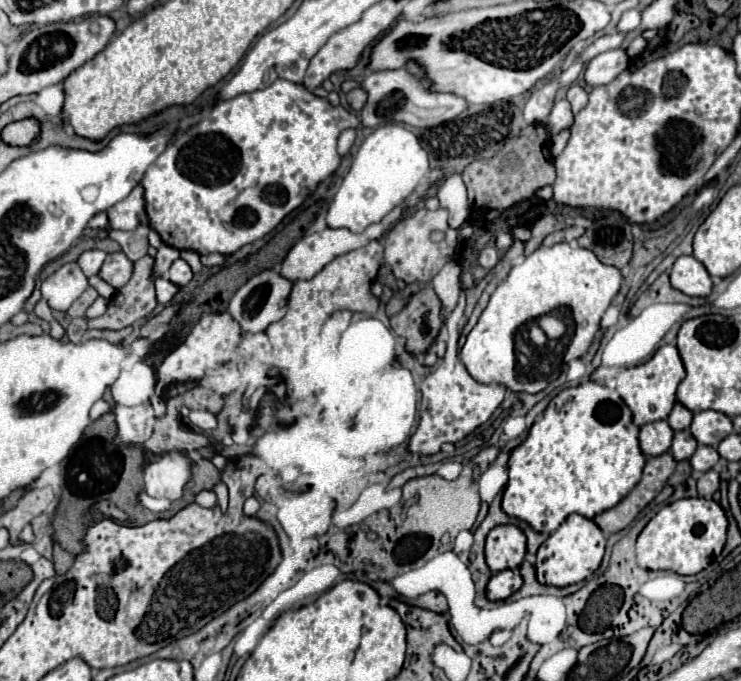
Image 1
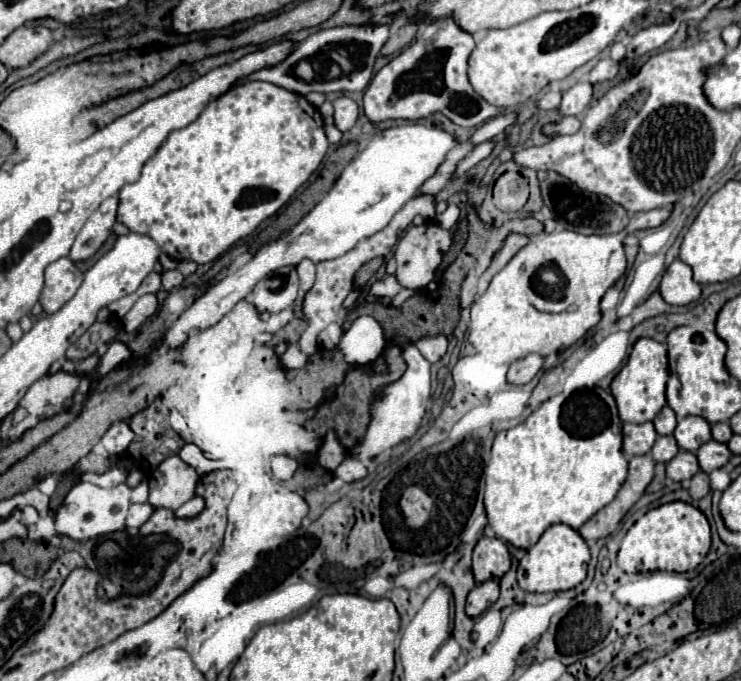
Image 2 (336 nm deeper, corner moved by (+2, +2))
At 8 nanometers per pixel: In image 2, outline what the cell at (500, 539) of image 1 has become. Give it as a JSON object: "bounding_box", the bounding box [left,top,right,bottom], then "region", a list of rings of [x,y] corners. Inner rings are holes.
{"bounding_box":[472,536,510,584],"region":[[[482,536],[472,554],[472,574],[476,584],[500,580],[510,570],[508,546],[496,536]]]}

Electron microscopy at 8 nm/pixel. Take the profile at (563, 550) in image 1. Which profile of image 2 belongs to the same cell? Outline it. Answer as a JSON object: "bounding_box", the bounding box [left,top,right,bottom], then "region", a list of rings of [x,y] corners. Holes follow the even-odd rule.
{"bounding_box":[518,524,590,592],"region":[[[566,524],[550,526],[518,564],[518,584],[528,592],[560,592],[578,586],[586,578],[590,550],[584,538]]]}

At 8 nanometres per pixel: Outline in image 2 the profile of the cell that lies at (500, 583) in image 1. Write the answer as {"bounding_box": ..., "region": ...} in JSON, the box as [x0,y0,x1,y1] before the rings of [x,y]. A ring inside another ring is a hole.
{"bounding_box":[466,580,500,618],"region":[[[494,580],[474,586],[468,594],[468,600],[466,600],[466,614],[470,618],[480,616],[484,610],[488,610],[498,600],[498,594],[500,594],[500,588]]]}

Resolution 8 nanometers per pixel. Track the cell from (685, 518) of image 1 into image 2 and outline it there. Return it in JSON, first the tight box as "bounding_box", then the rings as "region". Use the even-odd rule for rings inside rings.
{"bounding_box":[618,502,710,574],"region":[[[670,502],[646,512],[626,532],[618,550],[618,564],[626,574],[644,574],[654,570],[688,572],[702,562],[708,550],[710,550],[710,524],[706,516],[686,502]]]}

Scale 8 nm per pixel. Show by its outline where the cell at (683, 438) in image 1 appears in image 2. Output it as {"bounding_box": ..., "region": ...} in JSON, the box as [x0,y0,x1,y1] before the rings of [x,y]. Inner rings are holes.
{"bounding_box":[650,436,680,464],"region":[[[658,436],[654,446],[652,446],[652,450],[650,450],[650,454],[652,454],[652,458],[656,462],[664,462],[666,464],[666,462],[670,462],[678,454],[678,450],[680,448],[678,448],[674,436]]]}

